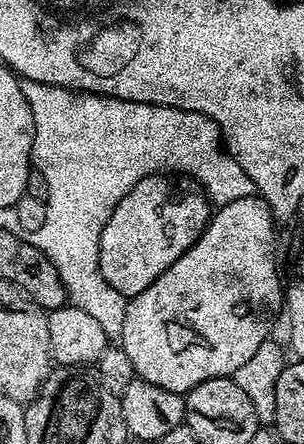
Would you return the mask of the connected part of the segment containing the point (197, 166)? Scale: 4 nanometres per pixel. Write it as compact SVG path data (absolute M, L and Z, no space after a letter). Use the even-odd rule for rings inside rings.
M29 78L23 79L20 87L34 116L32 164L42 180L46 180L48 189L44 204L46 220L42 220L42 228L38 228L34 235L34 243L56 266L67 301L82 308L82 312L87 312L100 325L102 332L109 336L119 336L128 299L122 292L118 292L118 288L110 288L110 284L106 284L106 276L102 276L100 237L106 220L110 220L122 196L126 196L134 184L143 178L164 172L160 170L177 170L180 174L189 174L201 186L197 187L203 191L209 203L217 207L230 204L234 200L253 197L256 186L224 149L218 124L204 114L173 106L155 106L145 102L107 98L104 94L85 94L54 84L42 84Z

